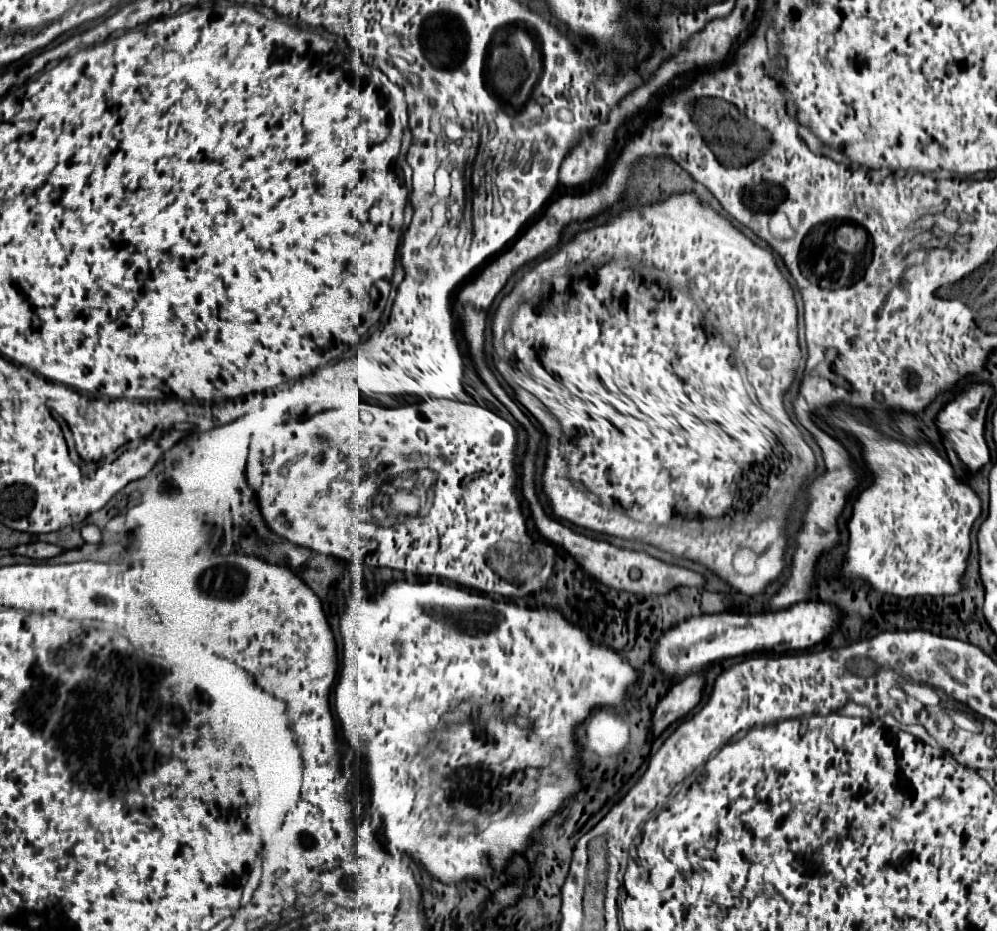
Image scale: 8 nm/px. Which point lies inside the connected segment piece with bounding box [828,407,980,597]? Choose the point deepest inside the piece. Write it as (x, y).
(910, 530)

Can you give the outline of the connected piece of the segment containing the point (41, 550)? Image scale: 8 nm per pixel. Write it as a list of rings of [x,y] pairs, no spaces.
[[[32,543],[32,559],[52,559],[60,555],[62,549],[48,543]]]

